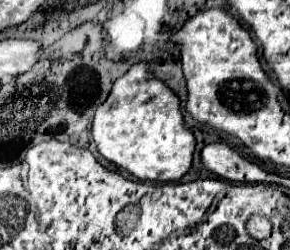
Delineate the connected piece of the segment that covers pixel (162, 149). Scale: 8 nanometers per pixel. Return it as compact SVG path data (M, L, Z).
M145 63L133 65L113 83L107 101L95 111L93 139L107 161L139 181L179 181L193 163L195 137L185 127L181 101L161 79L147 71Z

